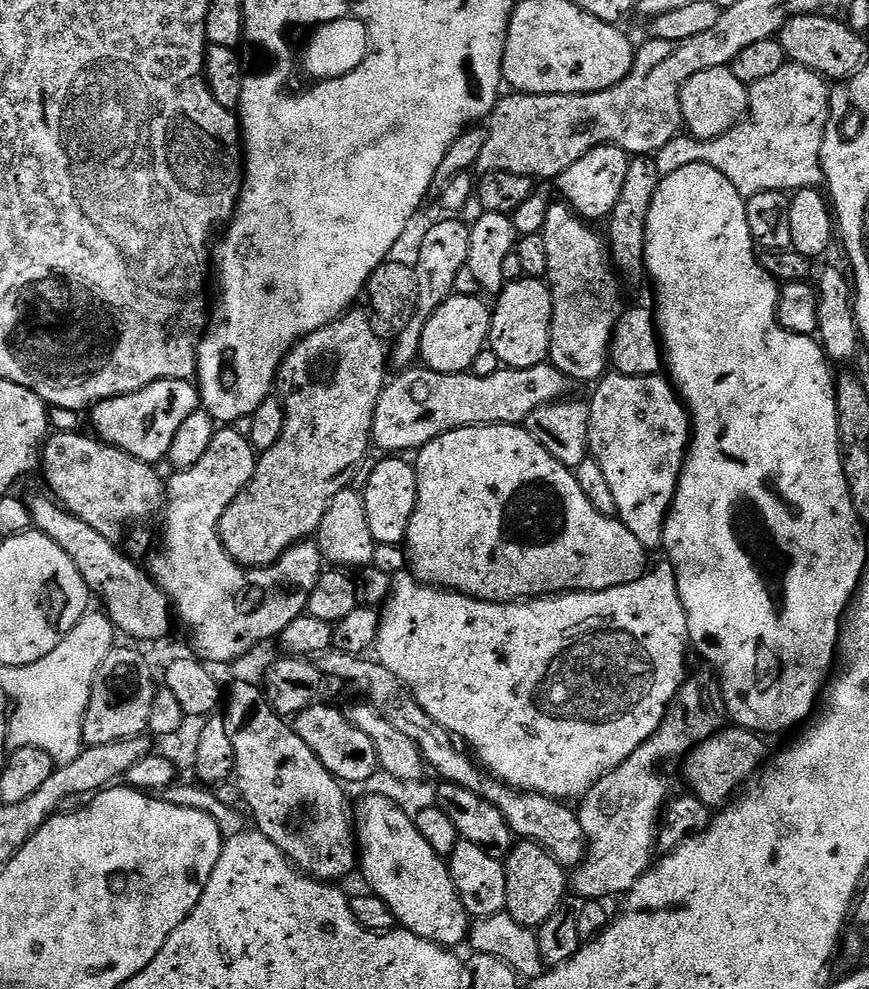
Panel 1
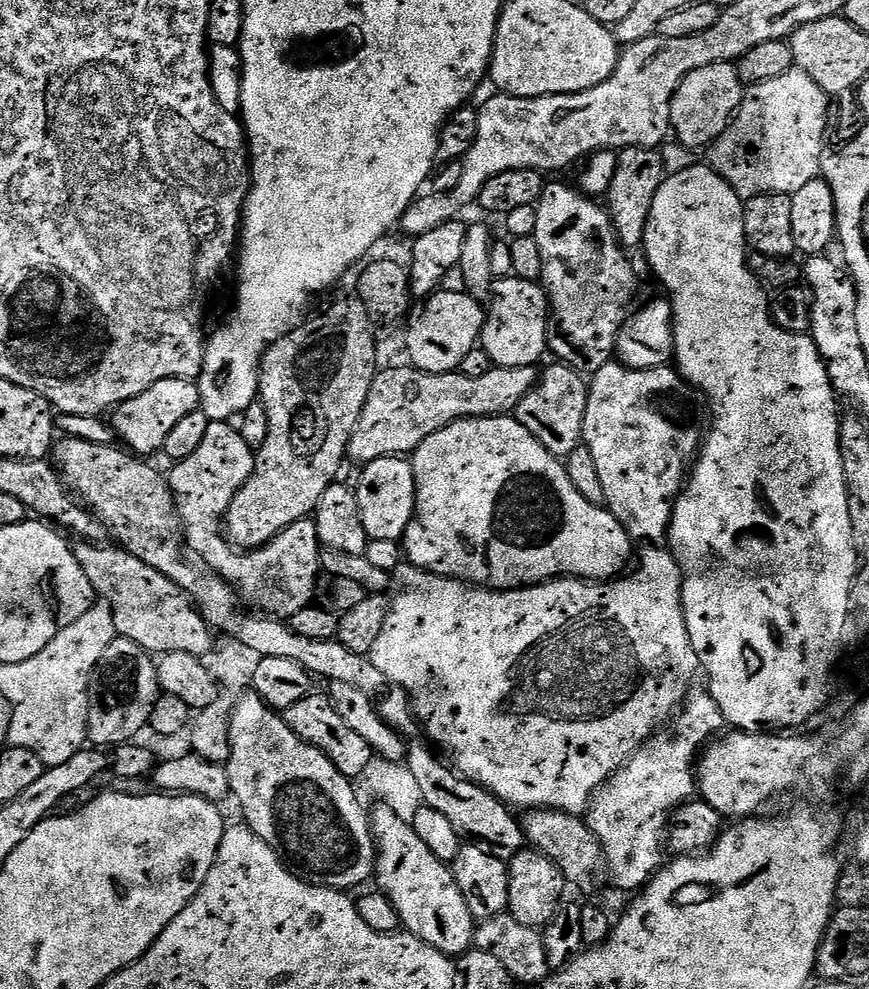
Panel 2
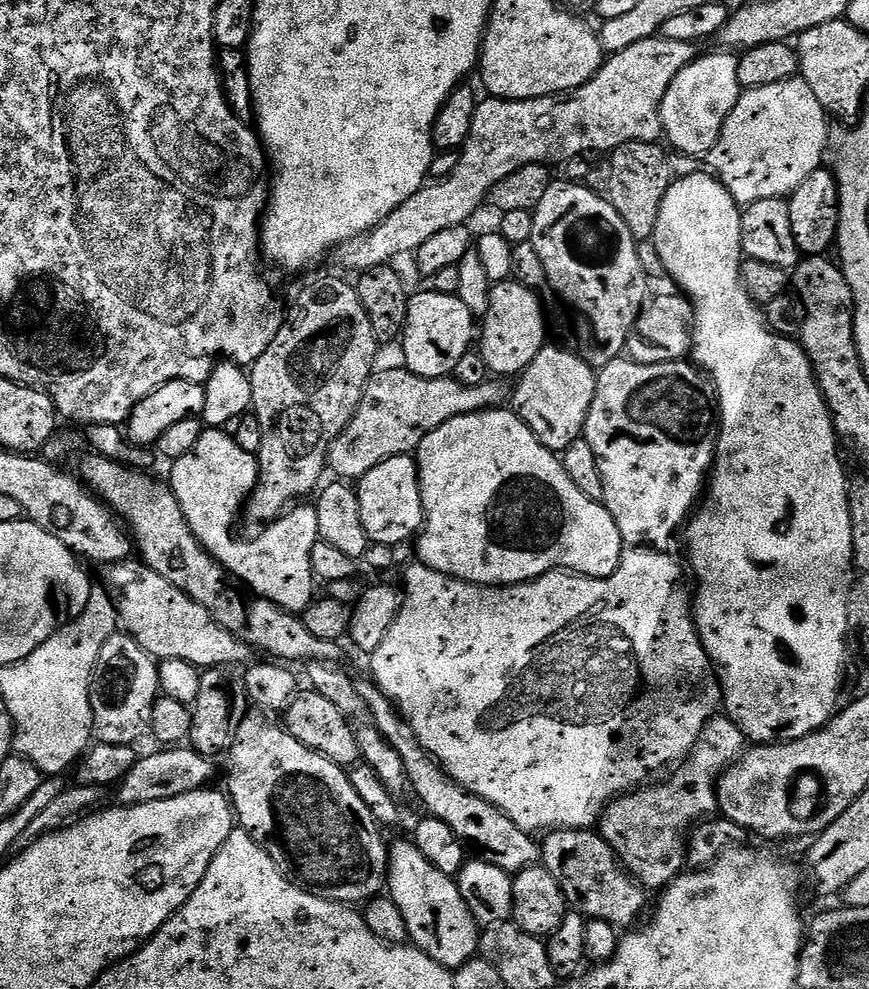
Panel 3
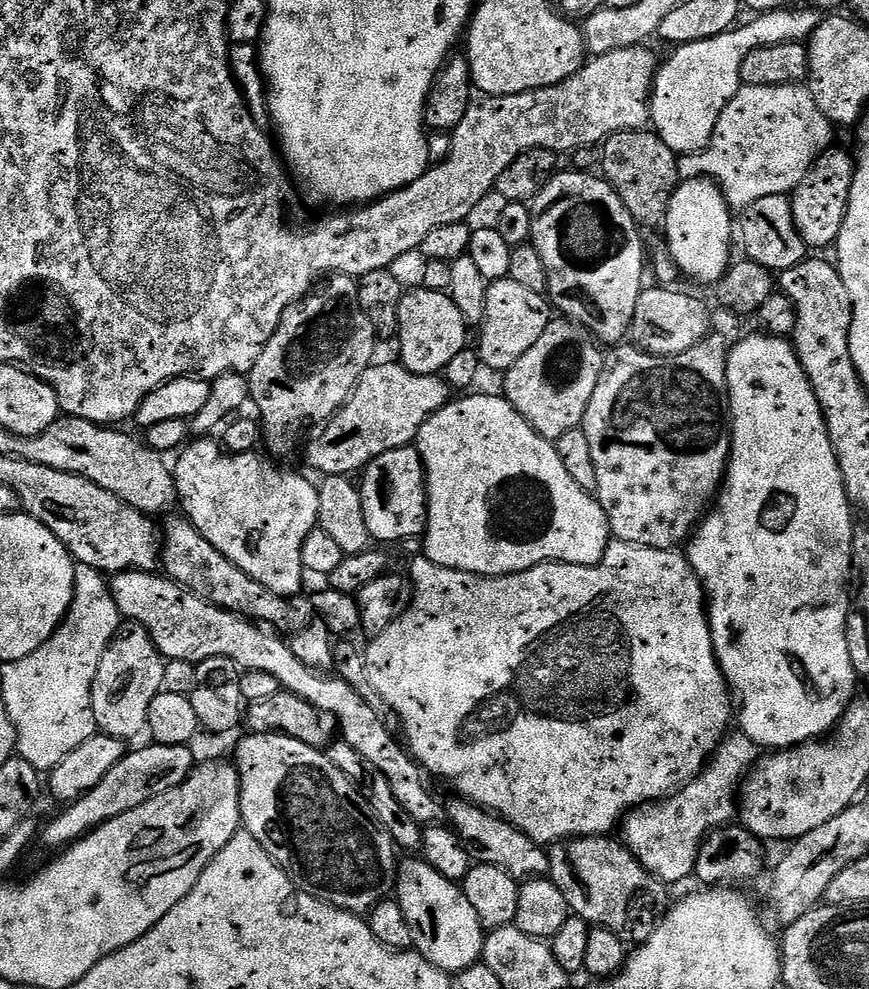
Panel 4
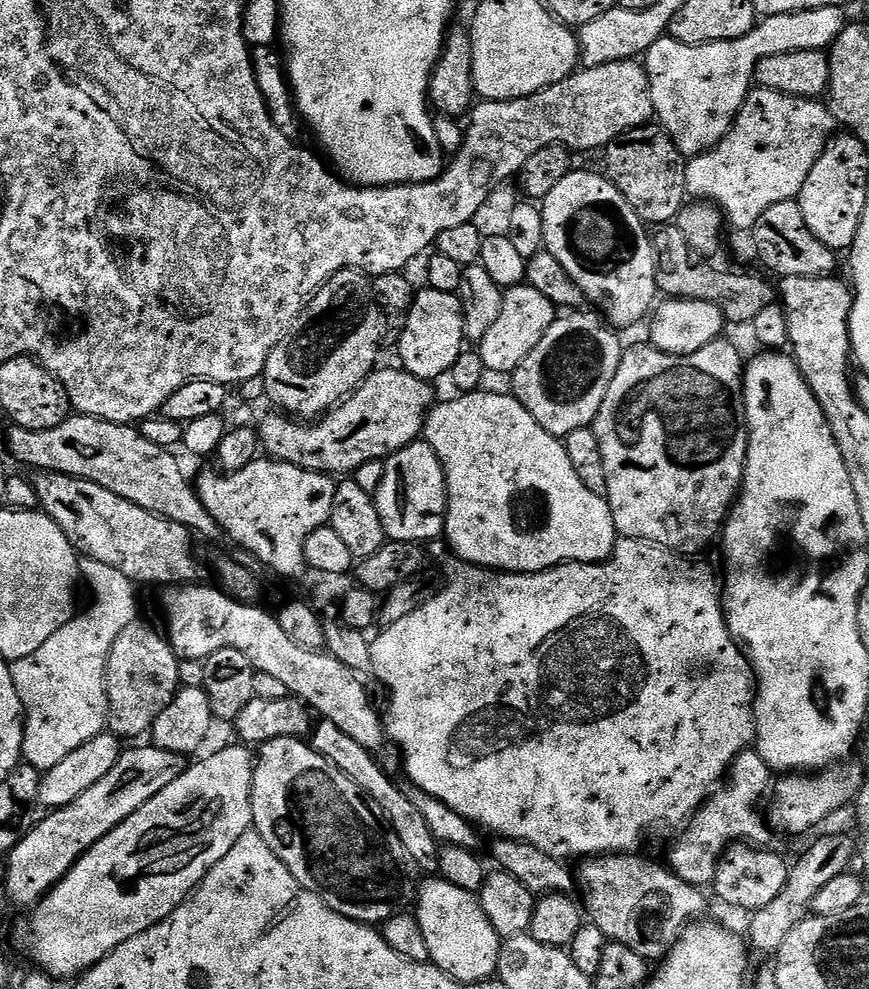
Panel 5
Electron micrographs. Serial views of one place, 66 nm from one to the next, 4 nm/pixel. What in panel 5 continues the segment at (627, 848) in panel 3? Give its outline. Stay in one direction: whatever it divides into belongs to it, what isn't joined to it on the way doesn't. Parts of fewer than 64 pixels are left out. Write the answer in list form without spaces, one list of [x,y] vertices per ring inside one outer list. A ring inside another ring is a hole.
[[[745,750],[737,754],[726,783],[719,790],[713,791],[712,795],[696,809],[677,835],[681,836],[673,842],[666,862],[671,873],[687,884],[704,886],[711,881],[721,853],[731,844],[751,842],[756,846],[763,845],[761,843],[767,838],[770,828],[761,809],[759,812],[756,807],[763,796],[765,799],[769,795],[773,782],[772,769],[757,752]]]

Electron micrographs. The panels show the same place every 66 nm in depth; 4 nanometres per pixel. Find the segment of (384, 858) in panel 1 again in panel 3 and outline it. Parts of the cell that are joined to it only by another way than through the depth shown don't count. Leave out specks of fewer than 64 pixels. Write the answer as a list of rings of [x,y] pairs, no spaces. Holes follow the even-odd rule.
[[[411,839],[391,841],[386,892],[394,902],[398,902],[398,910],[402,910],[402,918],[406,918],[411,943],[434,958],[434,962],[455,970],[477,955],[482,932],[462,898],[460,887],[453,877],[430,866],[422,850],[418,850]]]

